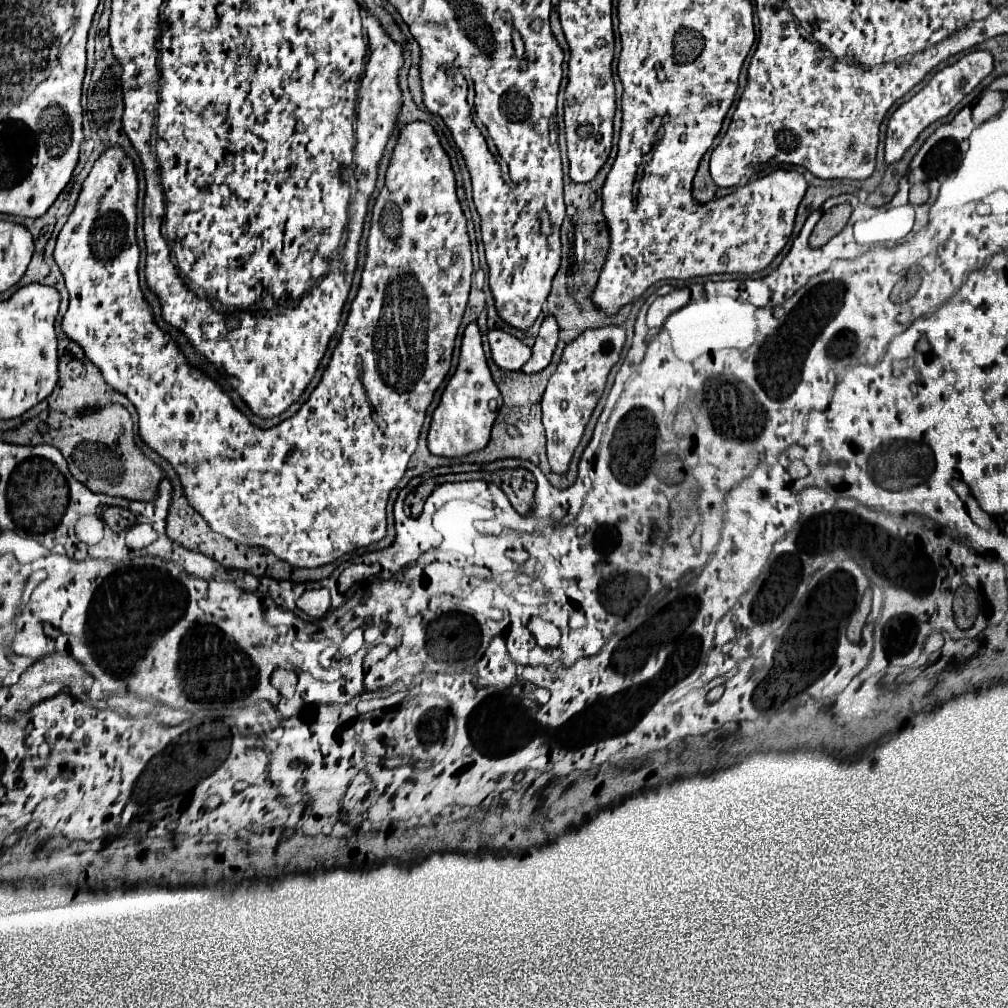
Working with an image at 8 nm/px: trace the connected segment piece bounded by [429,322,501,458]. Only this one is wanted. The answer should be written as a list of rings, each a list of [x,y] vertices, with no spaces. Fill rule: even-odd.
[[[471,322],[465,328],[463,334],[463,344],[461,344],[461,356],[455,374],[451,376],[441,402],[433,414],[433,422],[429,428],[429,450],[435,456],[447,456],[447,458],[457,458],[465,456],[471,452],[477,452],[485,448],[489,442],[491,426],[497,418],[501,394],[491,378],[483,346],[481,346],[481,332],[477,328],[477,322]]]

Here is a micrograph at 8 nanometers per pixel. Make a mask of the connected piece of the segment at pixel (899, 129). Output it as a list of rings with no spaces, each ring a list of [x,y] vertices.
[[[981,50],[969,52],[959,62],[939,70],[921,92],[917,92],[911,100],[903,102],[889,118],[887,132],[885,132],[885,162],[887,164],[897,162],[931,122],[947,116],[991,70],[993,70],[993,56]]]

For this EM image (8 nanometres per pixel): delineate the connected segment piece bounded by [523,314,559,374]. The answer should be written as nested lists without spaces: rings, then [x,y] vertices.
[[[553,314],[545,316],[545,320],[541,322],[539,334],[535,338],[535,346],[533,346],[533,356],[531,360],[523,366],[525,374],[533,374],[533,372],[541,372],[547,368],[547,364],[551,362],[551,356],[555,352],[557,346],[557,336],[559,336],[559,328],[557,328],[557,320]]]

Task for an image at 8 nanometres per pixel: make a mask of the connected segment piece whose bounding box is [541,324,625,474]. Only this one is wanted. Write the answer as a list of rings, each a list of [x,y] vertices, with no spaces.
[[[611,324],[601,328],[589,328],[579,338],[575,338],[571,344],[565,346],[561,362],[555,374],[549,378],[549,384],[541,398],[543,426],[547,432],[547,456],[553,472],[557,474],[567,472],[569,460],[583,436],[583,428],[597,400],[601,398],[609,370],[619,360],[623,344],[625,344],[625,328]]]

